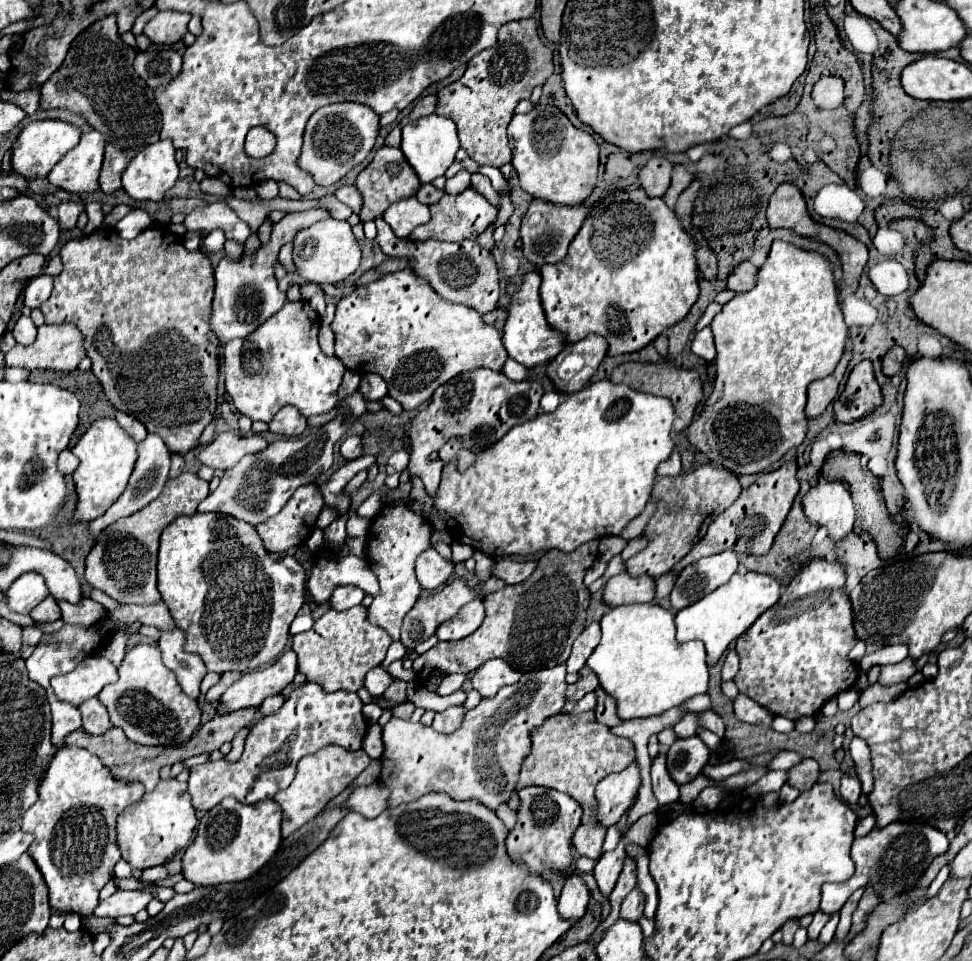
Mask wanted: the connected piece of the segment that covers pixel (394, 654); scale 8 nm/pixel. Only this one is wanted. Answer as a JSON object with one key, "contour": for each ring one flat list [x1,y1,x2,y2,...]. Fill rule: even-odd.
{"contour":[[393,642,393,644,389,646,389,650,387,650,387,654,385,654,385,662,381,662,381,668,389,668,391,662,395,662,395,660,403,660,405,656,407,656,405,646,403,646,401,642]]}

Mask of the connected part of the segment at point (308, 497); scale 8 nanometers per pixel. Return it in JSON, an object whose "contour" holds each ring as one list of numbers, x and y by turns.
{"contour":[[315,484,297,488,277,516,269,518,265,524,257,524,256,530,265,548,269,552,285,552,299,546,313,530,321,508,323,498]]}

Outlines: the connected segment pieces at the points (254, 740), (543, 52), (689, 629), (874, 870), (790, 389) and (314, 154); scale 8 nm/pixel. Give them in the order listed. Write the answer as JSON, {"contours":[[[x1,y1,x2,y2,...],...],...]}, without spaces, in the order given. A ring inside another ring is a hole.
{"contours":[[[305,682,295,688,285,700,279,712,261,718,249,732,245,740,245,750,237,762,217,760,205,762,191,768,189,794,197,810,211,810,223,798,233,796,243,804,255,804,261,800,271,800,279,790,287,788,297,770,297,762,325,748,337,744,345,750,359,750,369,722,361,714,363,702,355,692,325,692,313,682]],[[533,18,513,20,499,30,499,40,493,48,487,48,471,58,465,74,437,94,435,114,447,116,457,124,461,148,471,160,501,168,511,162,507,124,515,114,517,102,529,98,531,90,537,84,543,84,551,74,553,54,541,42,537,22]],[[751,570,745,574,733,574,733,578,725,586,719,586,693,606,687,606,685,610,677,612,677,642,701,640,707,650,707,664,715,666,715,662,723,656,727,646,733,640,737,640,765,610,769,610,779,600,779,588,779,580,771,574]],[[893,822,881,830,871,830,865,838,855,838,853,842,851,848,851,858,855,862,853,878,849,878,843,884,823,884,821,910,829,916,837,914,841,906,847,902,847,898,853,894,853,890,867,886,871,886,877,894,881,894,883,904,893,902,897,898,909,900,917,890,917,882,923,878,925,870,933,862,933,858,945,854,947,848,949,848,947,836,925,824,909,826,905,822]],[[773,240,769,256,759,268,757,286,737,294,713,318,711,330,717,348,713,360,715,388,701,416,689,426,689,442,705,452,711,464,733,470,735,474,757,474,803,442,807,430,807,418,803,414,807,386,837,366,849,340,849,328,843,320,837,296,835,274,823,254]],[[339,102,323,106,307,122,299,166,309,174,313,174,319,186,331,186,337,180,341,180,353,166,365,160,365,156,371,152,375,144,377,130,379,130,379,116,365,104]]]}

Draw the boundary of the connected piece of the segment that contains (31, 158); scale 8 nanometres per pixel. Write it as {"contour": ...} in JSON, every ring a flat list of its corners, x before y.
{"contour":[[33,120,21,130,21,134,17,136,11,148,13,170,23,174,27,180,45,178,51,172,51,168,59,162,59,158,77,146,79,138,81,138,81,130,65,120]]}

